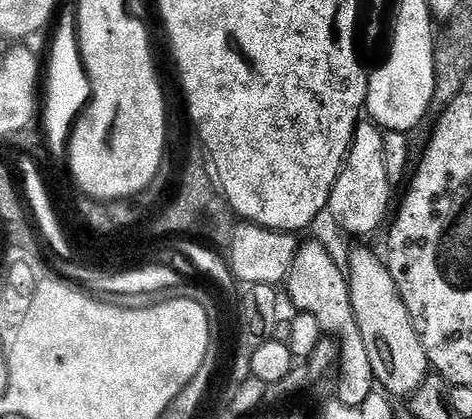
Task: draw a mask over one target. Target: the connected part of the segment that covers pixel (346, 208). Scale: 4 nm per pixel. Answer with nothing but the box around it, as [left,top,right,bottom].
[328,120,390,234]

